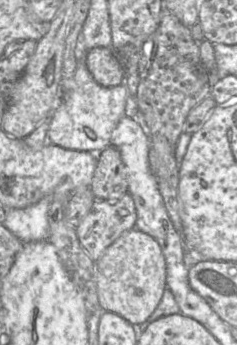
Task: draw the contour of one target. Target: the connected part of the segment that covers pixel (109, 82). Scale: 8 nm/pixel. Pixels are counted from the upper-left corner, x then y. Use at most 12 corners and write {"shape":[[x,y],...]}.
{"shape":[[94,47],[86,57],[100,85],[125,85],[125,69],[111,47]]}

